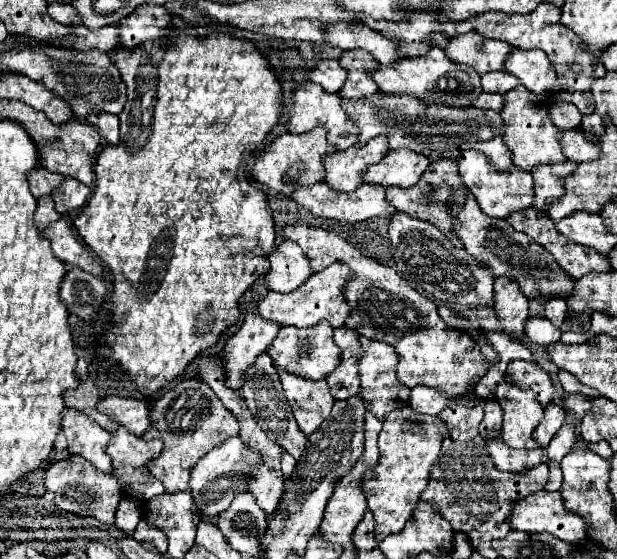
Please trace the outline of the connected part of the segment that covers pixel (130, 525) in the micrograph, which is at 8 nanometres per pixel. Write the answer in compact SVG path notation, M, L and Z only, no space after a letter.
M123 496L121 502L119 502L115 526L117 526L121 532L125 532L125 536L133 536L139 520L141 520L141 504L137 502L137 498Z

